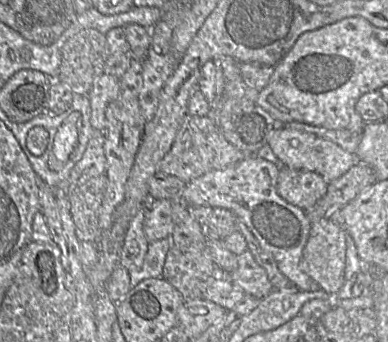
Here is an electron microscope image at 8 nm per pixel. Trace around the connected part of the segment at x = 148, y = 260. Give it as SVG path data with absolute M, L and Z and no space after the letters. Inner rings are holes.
M170 238L149 243L148 251L139 269L129 272L130 285L135 287L142 280L162 277L167 253L172 246Z

